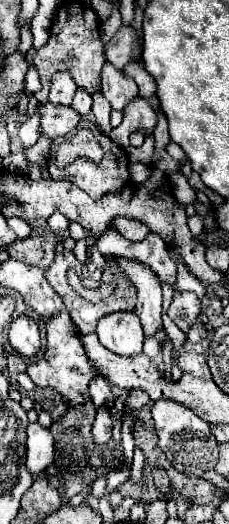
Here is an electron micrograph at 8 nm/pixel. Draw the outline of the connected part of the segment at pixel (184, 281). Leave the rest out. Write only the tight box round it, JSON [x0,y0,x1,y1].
[173,257,205,300]

